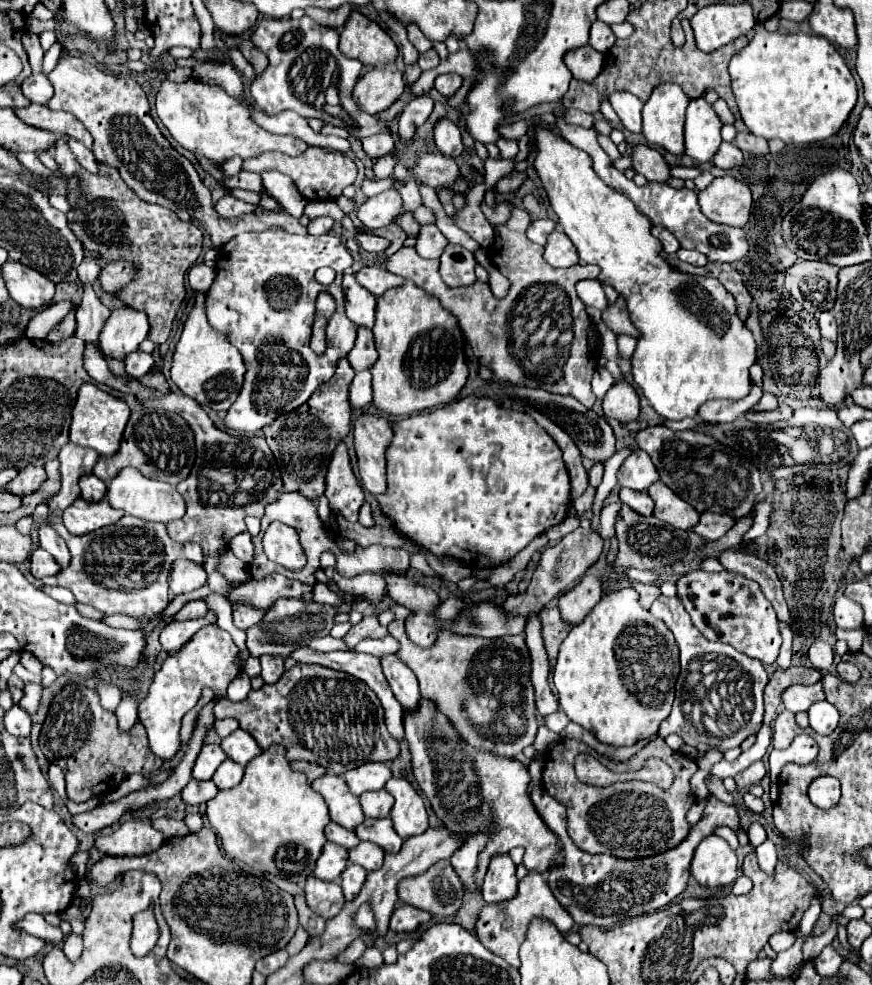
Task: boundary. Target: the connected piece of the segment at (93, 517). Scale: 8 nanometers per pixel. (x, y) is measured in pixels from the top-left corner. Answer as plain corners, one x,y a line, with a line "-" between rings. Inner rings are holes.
77,499
63,511
63,523
73,535
85,535
105,525
113,525
123,517
123,511
109,507
103,499
99,503
87,503
85,499

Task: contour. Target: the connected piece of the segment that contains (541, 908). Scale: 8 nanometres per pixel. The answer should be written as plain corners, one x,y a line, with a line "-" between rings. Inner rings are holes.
533,873
533,875
527,875
525,879
521,879
519,893
515,899
505,901
505,903
497,903
497,905
485,905
479,913
477,937
489,951
503,957
509,965
519,967
519,947
525,941
527,927
533,919
551,921
561,933
567,933
575,927
573,917
557,903
557,899
553,897
553,893
551,893
549,885
545,883
545,879
541,877
541,873

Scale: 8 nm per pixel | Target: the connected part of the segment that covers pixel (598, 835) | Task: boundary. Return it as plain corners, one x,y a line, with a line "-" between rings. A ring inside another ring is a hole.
655,737
635,757
659,757
661,761
665,761
675,773
673,785
669,789
659,789
643,781
623,781
613,783
611,787
593,787
581,783
575,775
573,763
579,753
591,753
599,759
605,759
583,741
561,739
547,753
543,769
543,787
545,791
549,791
549,795
553,795
553,799
567,807
567,833
579,849
593,855
607,853
623,859
633,859
667,851
687,837
689,823
685,815
695,799
689,789
689,779
697,771
695,761
691,761
683,753
673,751
661,737

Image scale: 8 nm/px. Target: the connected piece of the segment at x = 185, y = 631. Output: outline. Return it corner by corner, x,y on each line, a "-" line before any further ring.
209,611
209,615
205,619
197,619
197,621
175,621
169,623
163,631
161,631
161,647
167,653
173,653
177,649
181,649
201,627
205,627
207,623
215,623
215,615

